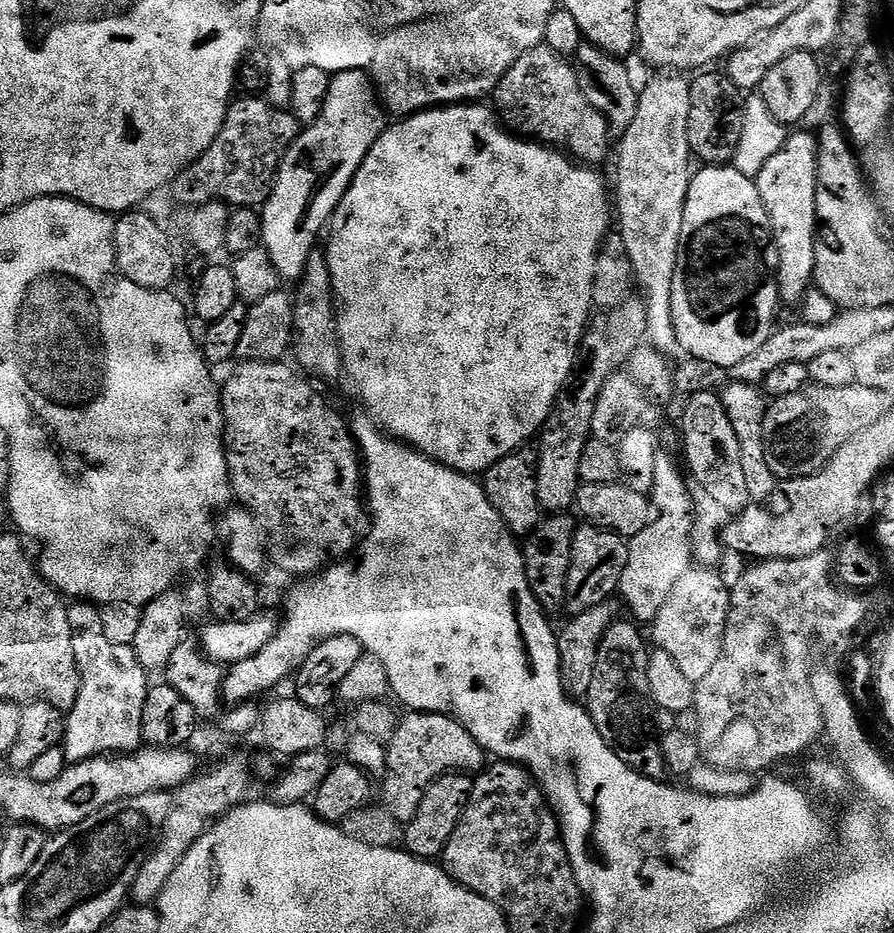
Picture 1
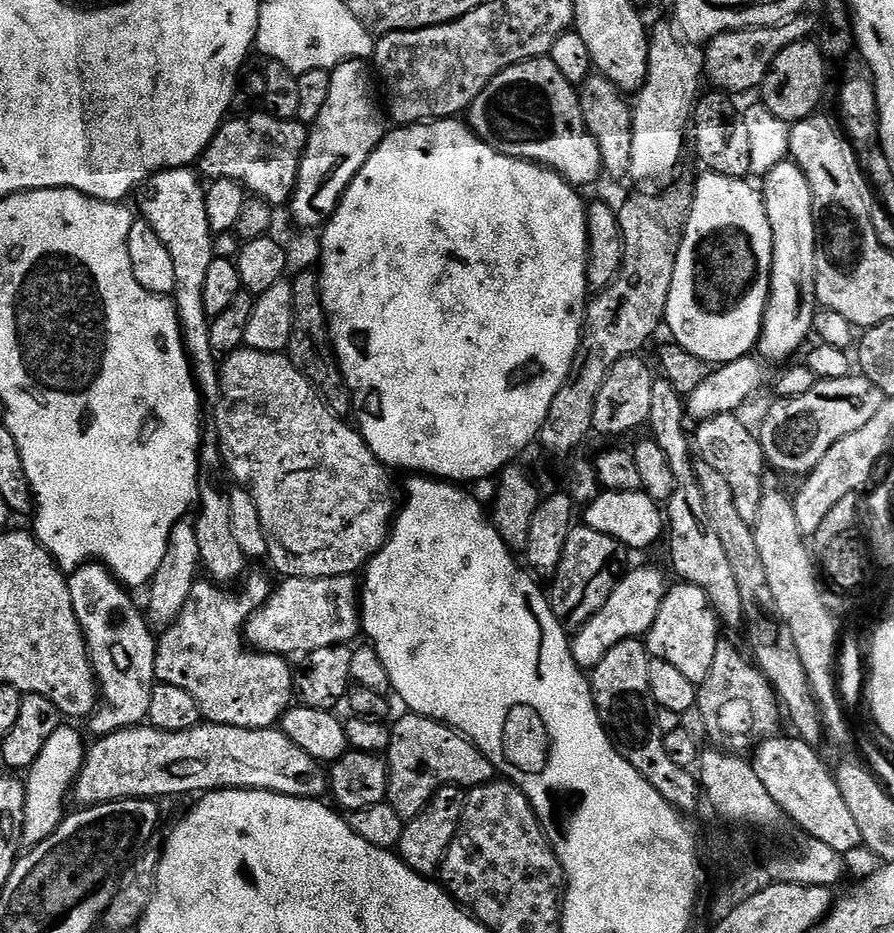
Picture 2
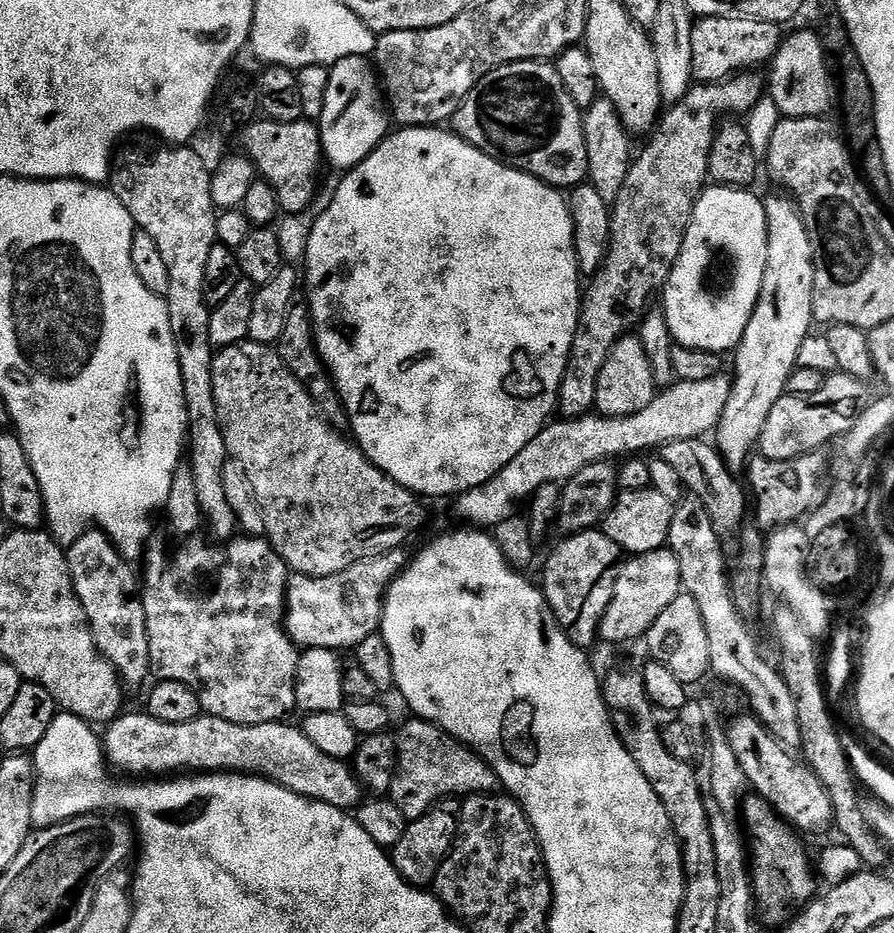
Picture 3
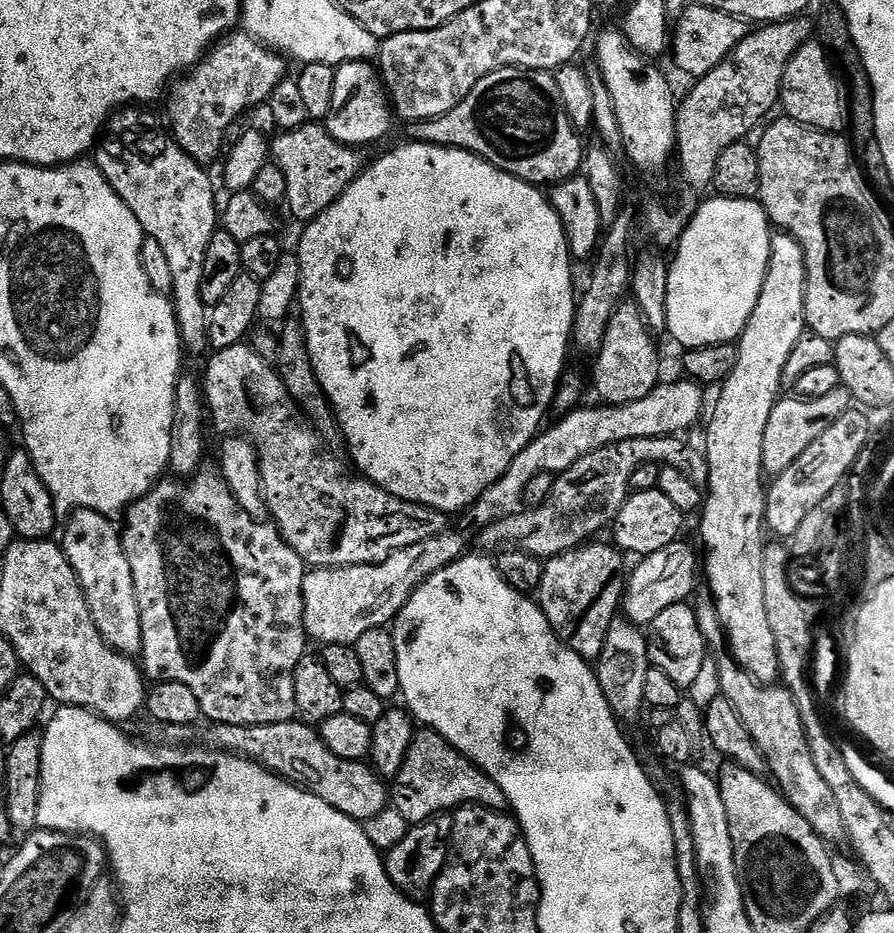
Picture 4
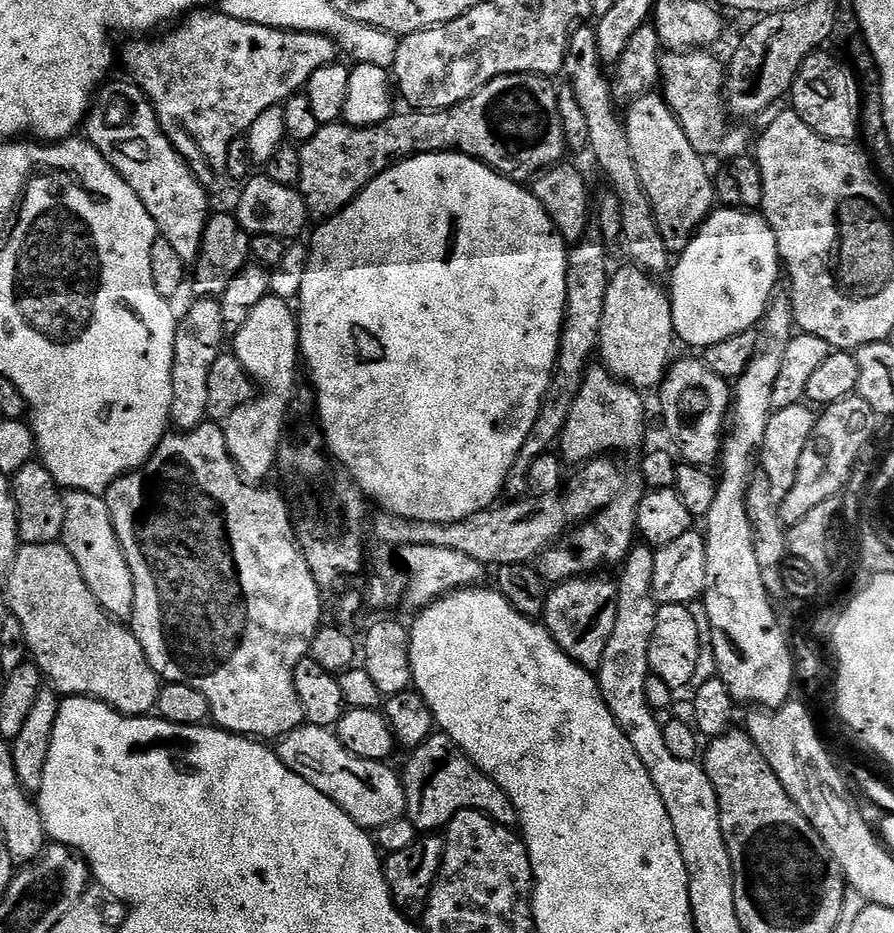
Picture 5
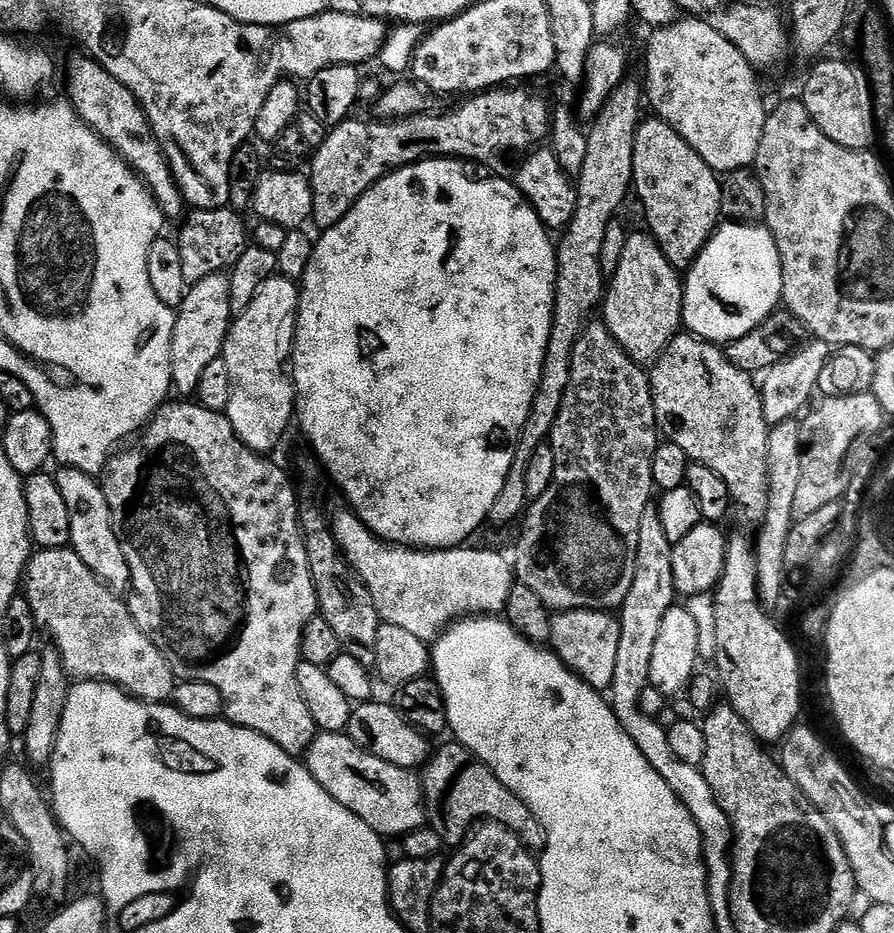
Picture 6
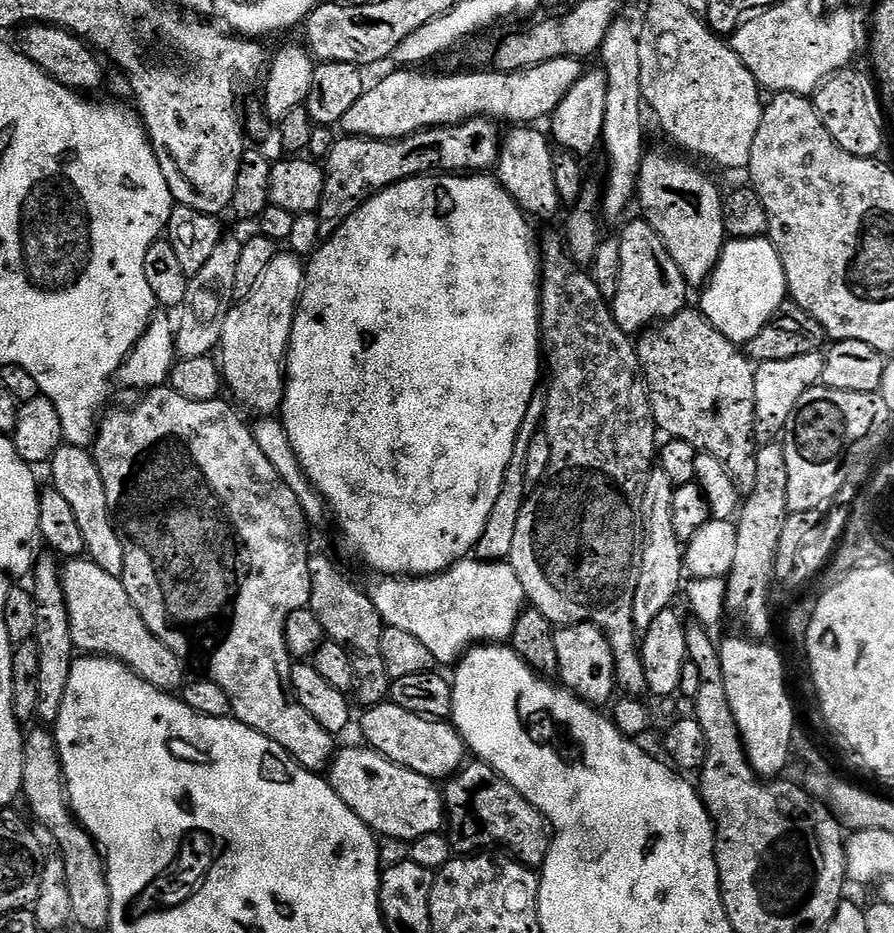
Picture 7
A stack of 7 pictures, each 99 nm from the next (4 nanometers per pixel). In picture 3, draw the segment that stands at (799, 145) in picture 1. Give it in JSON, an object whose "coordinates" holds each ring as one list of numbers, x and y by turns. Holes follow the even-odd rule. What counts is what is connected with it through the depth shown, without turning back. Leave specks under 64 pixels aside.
{"coordinates":[[779,195,764,200,768,223,766,274,754,314,742,334,740,345,734,350,736,376,731,377,730,398,714,433,720,457,732,470,743,469,753,455,762,426,766,426,766,418,770,418,770,410,774,410,774,402,788,392,788,380,797,369,798,349,814,328,814,250,810,234,795,200]]}

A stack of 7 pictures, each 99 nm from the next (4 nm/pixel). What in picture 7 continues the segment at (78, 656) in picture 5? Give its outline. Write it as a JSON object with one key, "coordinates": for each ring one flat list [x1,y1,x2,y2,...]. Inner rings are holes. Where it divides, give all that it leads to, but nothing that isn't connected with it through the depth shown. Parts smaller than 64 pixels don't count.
{"coordinates":[[72,558,63,565,64,593,70,614,70,632,77,653,90,656,111,656,137,672,146,682,173,694,186,683,186,665,142,622,142,614,130,602,121,577,106,574,91,558]]}

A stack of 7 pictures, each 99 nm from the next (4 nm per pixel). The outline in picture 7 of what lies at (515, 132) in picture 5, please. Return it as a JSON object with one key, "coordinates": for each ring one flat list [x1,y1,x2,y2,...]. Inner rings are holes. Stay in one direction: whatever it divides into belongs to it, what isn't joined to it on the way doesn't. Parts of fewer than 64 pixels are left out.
{"coordinates":[[467,120,461,124,451,124,445,128,427,128,407,136,401,140,371,140,368,136,345,135,337,139,335,146,330,150,327,159,323,161,325,185,319,203,321,237,333,236,345,222,347,222,362,205,377,192,408,180,411,176,425,174,484,174,495,169,496,161,500,159,500,141,502,132,499,132,497,121]]}

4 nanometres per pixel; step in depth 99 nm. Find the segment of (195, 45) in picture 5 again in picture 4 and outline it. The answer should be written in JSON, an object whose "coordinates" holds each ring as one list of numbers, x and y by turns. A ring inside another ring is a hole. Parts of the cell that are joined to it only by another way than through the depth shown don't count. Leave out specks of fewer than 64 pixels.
{"coordinates":[[233,30,213,44,204,59,175,85,172,101,171,96,167,101,167,123,182,150,198,163,211,165,220,148,222,152,225,147,224,132,241,119,240,115,251,104,263,105,269,101,272,91,286,79,284,63,281,53,243,30]]}

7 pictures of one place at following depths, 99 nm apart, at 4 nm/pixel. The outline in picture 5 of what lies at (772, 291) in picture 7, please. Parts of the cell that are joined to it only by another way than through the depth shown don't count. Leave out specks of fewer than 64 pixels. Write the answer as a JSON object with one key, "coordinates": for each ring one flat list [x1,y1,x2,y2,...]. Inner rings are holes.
{"coordinates":[[717,207,686,250,679,253,678,263,670,272,677,337,690,347,703,350,714,346,714,342,755,329,765,319,779,276,781,279,782,265,776,232,763,215]]}

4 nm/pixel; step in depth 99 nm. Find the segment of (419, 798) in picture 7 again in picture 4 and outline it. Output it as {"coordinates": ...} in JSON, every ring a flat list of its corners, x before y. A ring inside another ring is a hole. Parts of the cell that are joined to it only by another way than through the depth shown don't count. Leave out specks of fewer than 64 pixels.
{"coordinates":[[287,720,281,724,266,726,218,724,211,730,211,747,261,764,269,772,274,772,277,776,282,776,285,780,322,798,322,802,334,806,334,810,346,814,352,820,369,820,374,818,374,814,389,807,389,785,381,780,367,763,330,754,326,742,322,742,319,731,313,725]]}

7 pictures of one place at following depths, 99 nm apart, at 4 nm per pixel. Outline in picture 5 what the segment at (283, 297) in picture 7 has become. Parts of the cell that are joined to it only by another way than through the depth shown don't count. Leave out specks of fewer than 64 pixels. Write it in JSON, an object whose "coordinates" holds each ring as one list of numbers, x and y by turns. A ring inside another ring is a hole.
{"coordinates":[[271,294,262,298,258,307,250,313,246,326,242,326,231,337,230,348,252,379,253,385,264,393,261,396,259,393,251,402,235,408,222,421,226,446,241,476,252,482,260,482,263,476,270,475,276,468,276,455,288,423,292,394,298,387,296,360,298,364,300,326,293,305]]}

